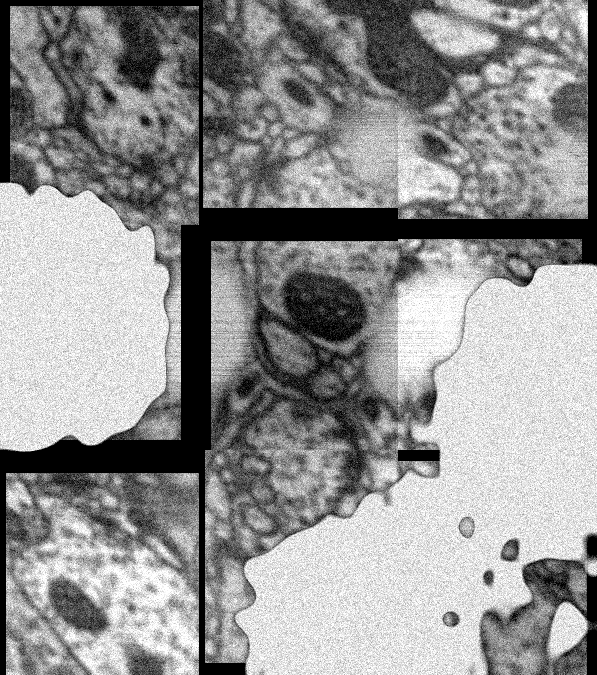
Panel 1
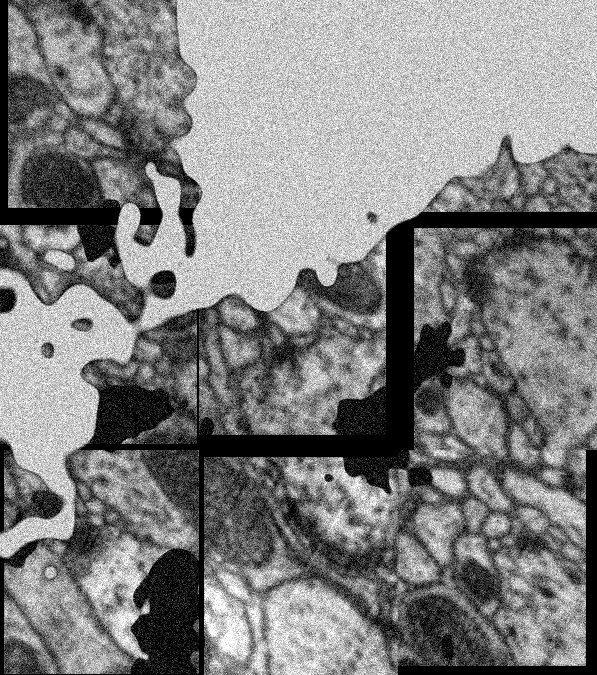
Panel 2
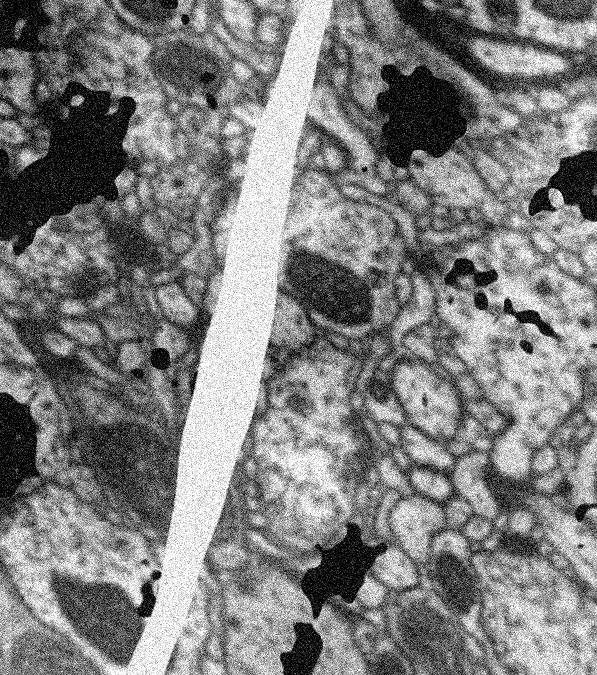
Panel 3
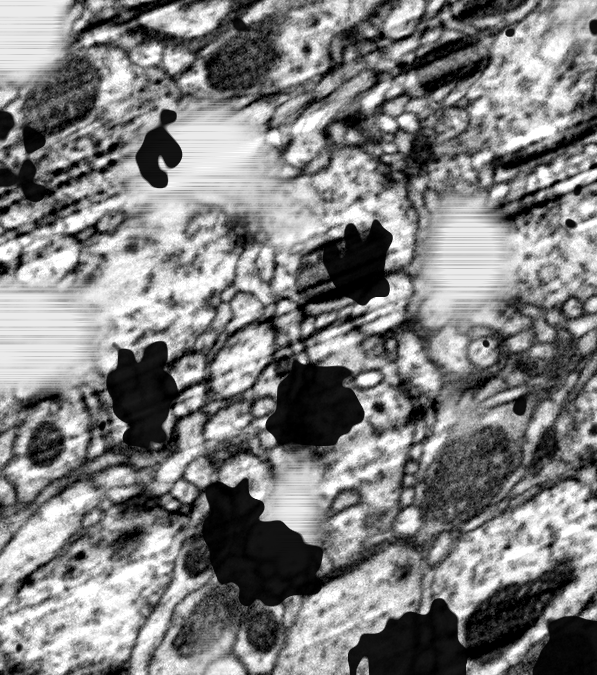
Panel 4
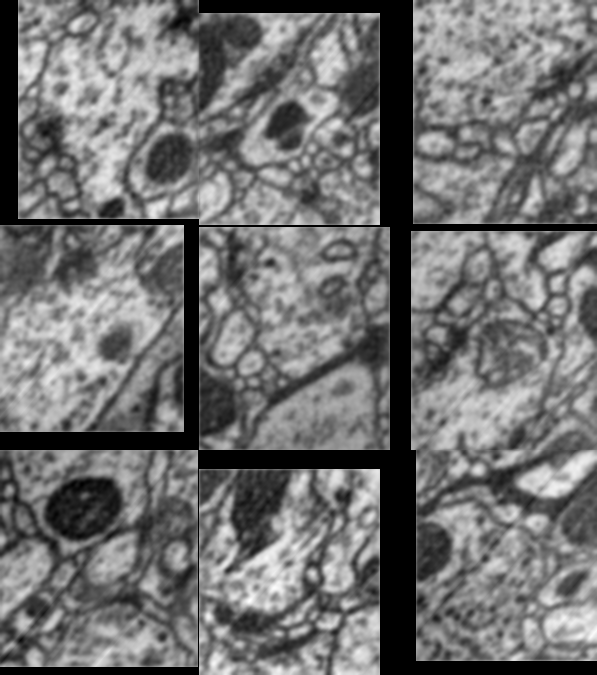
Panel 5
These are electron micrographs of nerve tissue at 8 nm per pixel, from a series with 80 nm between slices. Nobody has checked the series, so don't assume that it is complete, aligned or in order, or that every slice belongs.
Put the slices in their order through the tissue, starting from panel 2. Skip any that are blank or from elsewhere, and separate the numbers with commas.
2, 3, 4, 1, 5

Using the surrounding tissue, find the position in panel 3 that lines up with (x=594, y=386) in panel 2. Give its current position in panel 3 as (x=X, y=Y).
(x=555, y=380)

